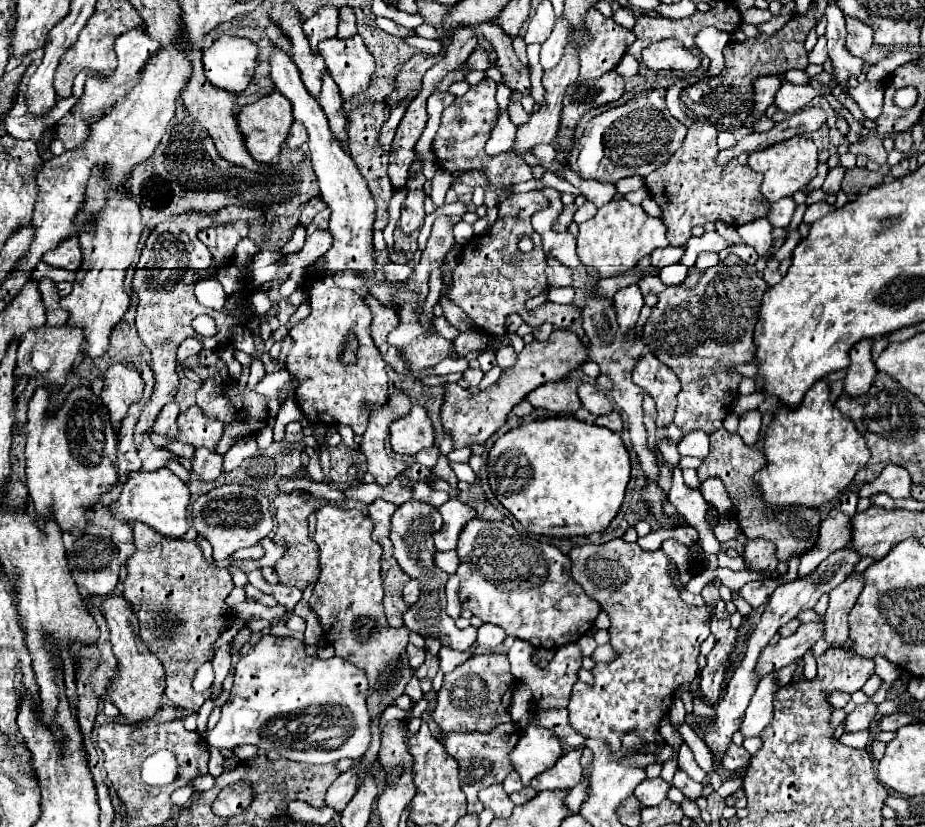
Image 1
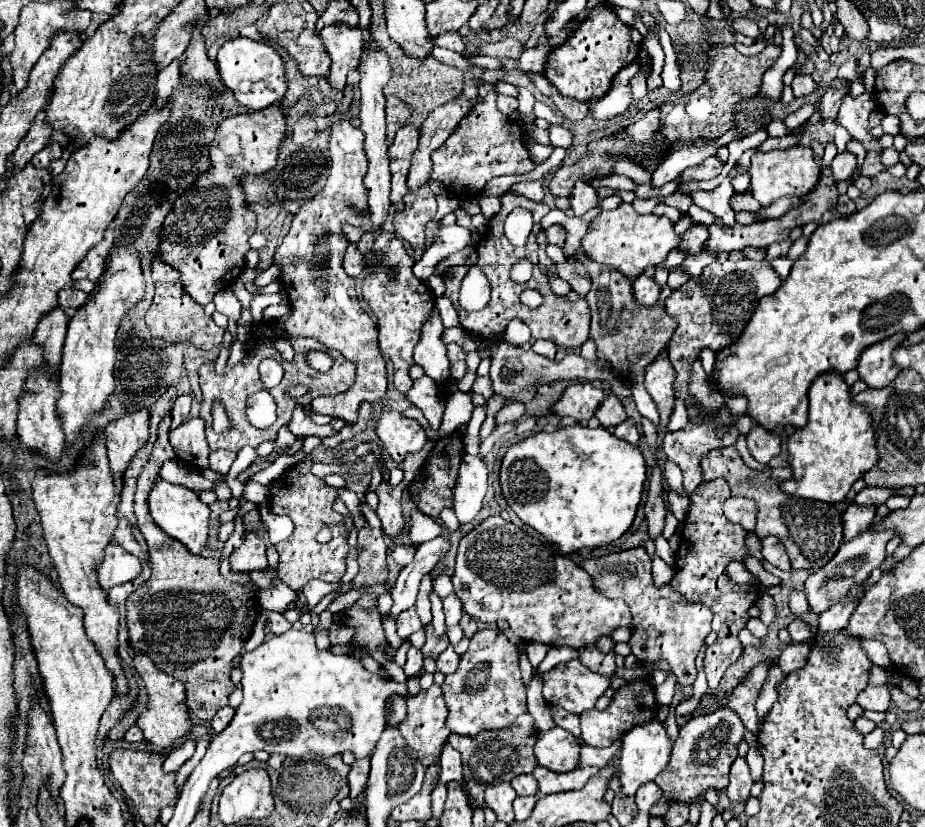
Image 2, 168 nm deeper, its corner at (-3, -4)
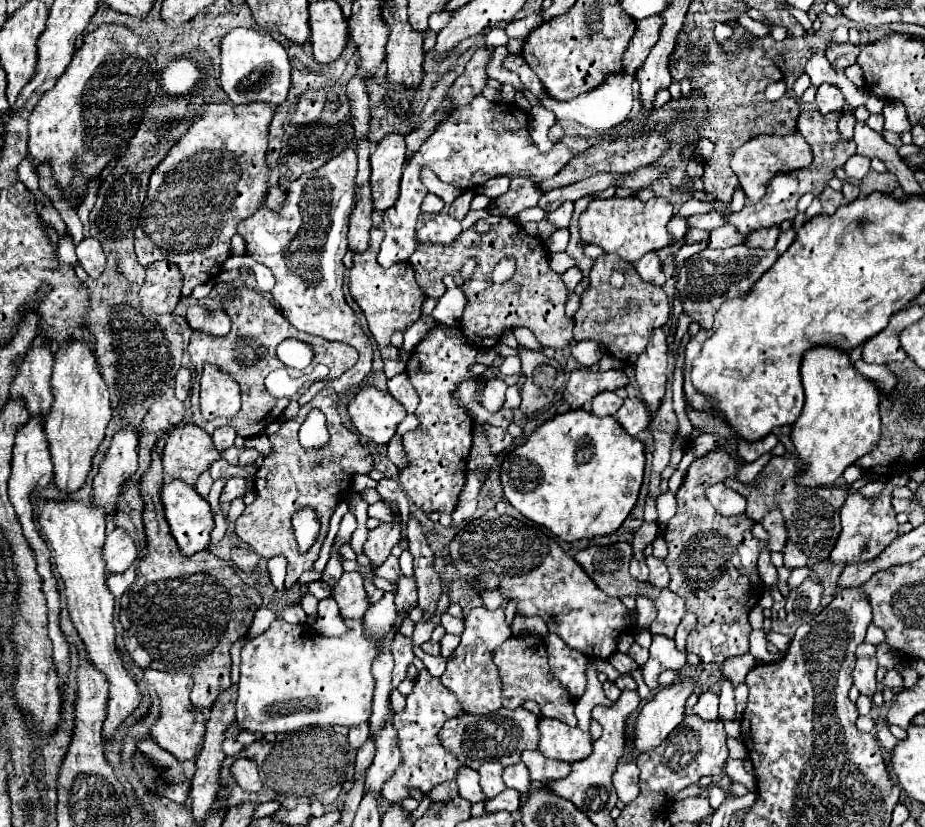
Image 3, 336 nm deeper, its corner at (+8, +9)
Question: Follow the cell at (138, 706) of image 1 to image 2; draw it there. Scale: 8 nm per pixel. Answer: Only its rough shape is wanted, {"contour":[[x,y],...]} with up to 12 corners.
{"contour":[[142,652],[134,668],[148,690],[136,724],[168,750],[192,726],[184,684]]}

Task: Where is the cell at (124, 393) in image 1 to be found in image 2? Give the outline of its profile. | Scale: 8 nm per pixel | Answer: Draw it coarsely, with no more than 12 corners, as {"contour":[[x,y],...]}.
{"contour":[[124,410],[106,426],[118,480],[148,440],[148,410]]}

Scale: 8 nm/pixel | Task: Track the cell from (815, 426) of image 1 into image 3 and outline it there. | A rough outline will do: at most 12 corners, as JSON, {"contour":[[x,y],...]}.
{"contour":[[849,353],[803,355],[801,485],[833,485],[879,441],[879,391]]}

